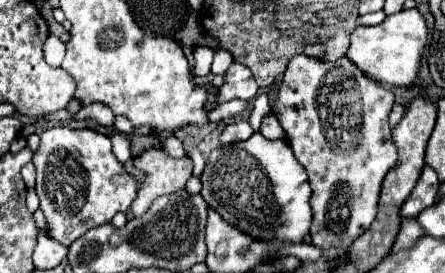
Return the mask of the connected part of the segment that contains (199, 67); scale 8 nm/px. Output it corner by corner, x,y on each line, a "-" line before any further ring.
200,46
194,50
194,76
208,76
214,50

